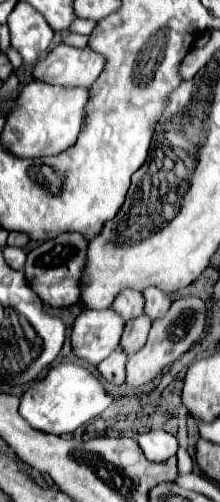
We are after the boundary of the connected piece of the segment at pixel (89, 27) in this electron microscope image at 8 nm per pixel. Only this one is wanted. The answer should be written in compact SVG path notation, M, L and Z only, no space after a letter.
M79 19L75 21L69 31L71 33L81 33L81 35L91 35L91 31L97 27L97 21L89 21L89 19Z

